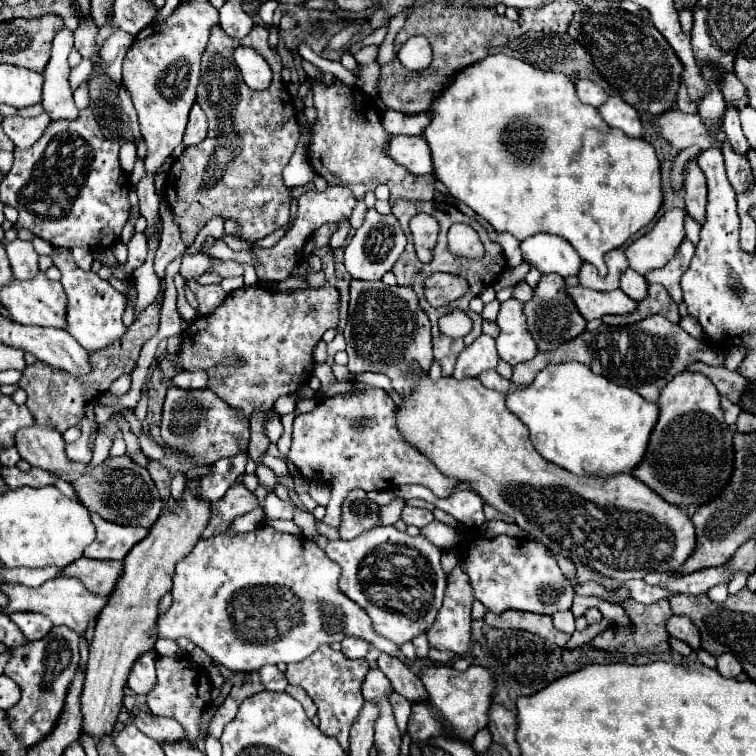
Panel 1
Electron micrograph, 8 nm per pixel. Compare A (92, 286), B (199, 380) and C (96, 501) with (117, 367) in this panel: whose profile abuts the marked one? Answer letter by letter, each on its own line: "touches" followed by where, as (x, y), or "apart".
A: touches (111, 343)
B: apart
C: touches (50, 427)

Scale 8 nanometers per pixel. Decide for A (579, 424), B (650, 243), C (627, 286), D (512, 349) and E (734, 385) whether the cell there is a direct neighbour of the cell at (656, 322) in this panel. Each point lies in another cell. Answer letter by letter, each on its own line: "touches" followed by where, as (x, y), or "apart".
A: touches (594, 373)
B: apart
C: apart
D: touches (526, 361)
E: touches (705, 363)

